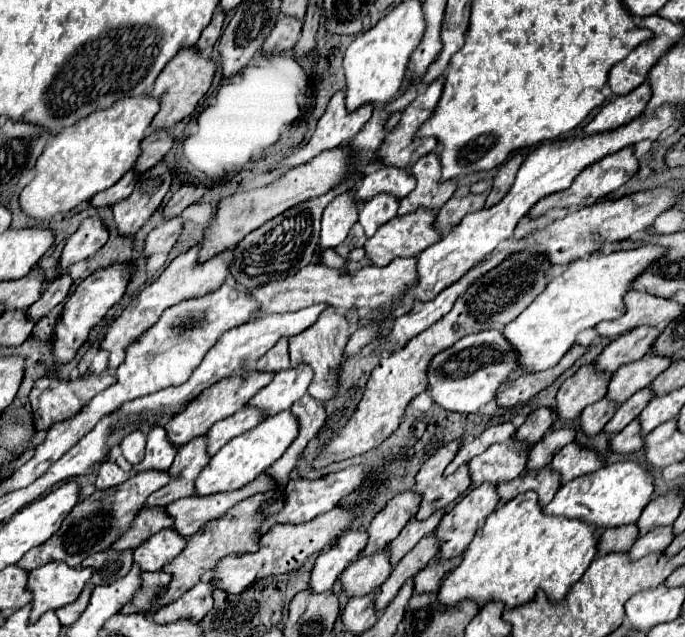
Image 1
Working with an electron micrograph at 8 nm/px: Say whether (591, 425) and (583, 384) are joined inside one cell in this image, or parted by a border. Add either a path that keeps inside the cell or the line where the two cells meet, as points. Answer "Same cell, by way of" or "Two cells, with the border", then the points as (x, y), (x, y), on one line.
Two cells, with the border (576, 421), (583, 412), (583, 409), (606, 396)

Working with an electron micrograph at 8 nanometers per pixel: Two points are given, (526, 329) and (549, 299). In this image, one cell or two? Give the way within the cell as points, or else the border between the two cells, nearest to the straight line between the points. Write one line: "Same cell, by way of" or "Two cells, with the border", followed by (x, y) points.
Same cell, by way of (535, 313)

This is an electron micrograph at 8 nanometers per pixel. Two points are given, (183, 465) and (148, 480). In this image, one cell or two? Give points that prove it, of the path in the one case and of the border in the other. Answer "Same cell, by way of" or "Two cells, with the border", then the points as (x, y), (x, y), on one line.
Two cells, with the border (142, 509), (147, 497), (150, 497), (155, 491), (162, 489), (169, 483), (171, 476), (168, 472)

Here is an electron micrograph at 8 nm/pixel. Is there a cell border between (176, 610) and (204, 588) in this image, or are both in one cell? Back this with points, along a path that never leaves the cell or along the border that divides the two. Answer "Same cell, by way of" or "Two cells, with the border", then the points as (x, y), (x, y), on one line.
Same cell, by way of (191, 598)

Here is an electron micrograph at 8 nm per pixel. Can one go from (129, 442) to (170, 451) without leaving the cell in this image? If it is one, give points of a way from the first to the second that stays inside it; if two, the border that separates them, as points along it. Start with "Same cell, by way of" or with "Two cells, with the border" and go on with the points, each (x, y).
Two cells, with the border (132, 466), (137, 465), (137, 463), (140, 463), (144, 459), (147, 444), (146, 431)

